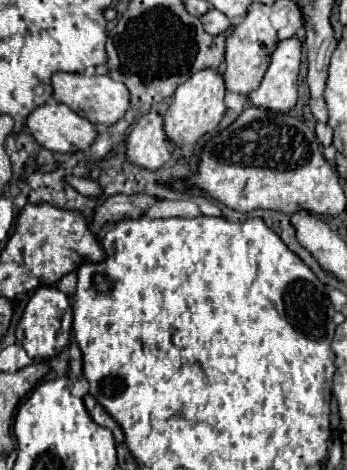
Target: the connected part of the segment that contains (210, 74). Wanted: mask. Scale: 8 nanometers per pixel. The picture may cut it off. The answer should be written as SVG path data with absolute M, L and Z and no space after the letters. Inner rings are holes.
M201 69L181 83L173 95L173 101L165 113L165 131L171 141L177 143L177 155L187 157L193 151L193 143L215 129L225 115L225 81L221 69Z

